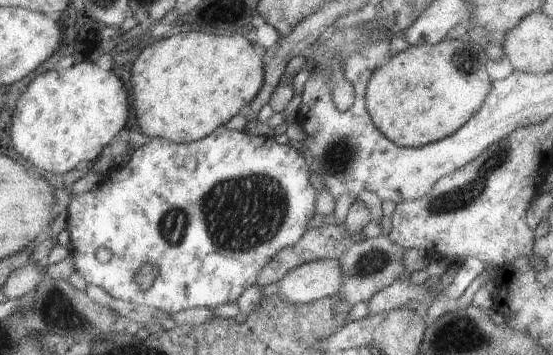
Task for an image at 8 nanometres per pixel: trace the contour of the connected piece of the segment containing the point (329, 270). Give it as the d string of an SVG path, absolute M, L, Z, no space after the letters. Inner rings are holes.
M337 260L307 262L288 271L279 281L274 294L289 305L303 305L335 296L343 274Z

